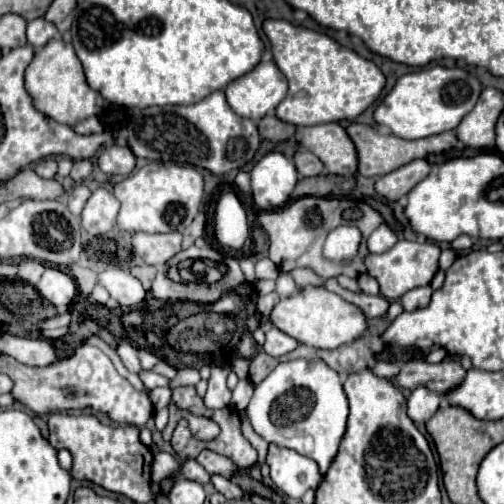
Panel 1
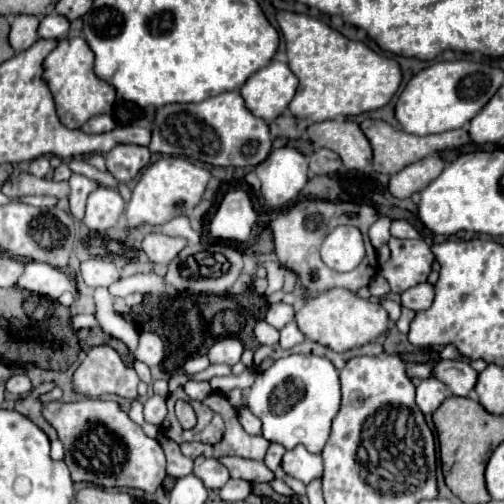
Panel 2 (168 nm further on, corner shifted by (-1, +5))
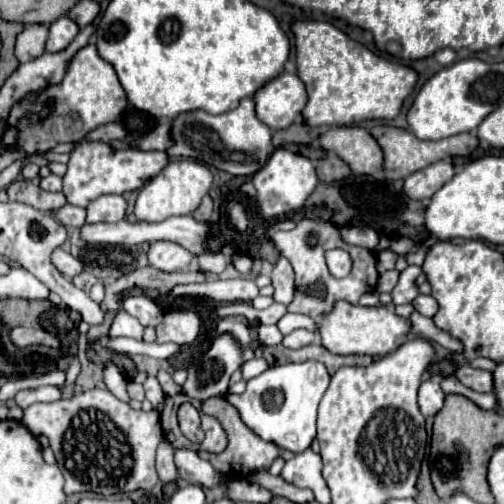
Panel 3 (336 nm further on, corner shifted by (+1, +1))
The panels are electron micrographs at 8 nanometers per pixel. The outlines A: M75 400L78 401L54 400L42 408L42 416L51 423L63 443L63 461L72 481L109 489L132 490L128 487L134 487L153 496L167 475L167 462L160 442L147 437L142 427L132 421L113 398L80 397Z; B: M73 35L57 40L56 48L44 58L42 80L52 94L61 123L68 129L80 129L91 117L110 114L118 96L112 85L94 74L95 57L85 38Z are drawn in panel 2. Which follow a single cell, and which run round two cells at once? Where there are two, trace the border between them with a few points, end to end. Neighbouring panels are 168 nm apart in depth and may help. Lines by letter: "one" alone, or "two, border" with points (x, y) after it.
A: one
B: one

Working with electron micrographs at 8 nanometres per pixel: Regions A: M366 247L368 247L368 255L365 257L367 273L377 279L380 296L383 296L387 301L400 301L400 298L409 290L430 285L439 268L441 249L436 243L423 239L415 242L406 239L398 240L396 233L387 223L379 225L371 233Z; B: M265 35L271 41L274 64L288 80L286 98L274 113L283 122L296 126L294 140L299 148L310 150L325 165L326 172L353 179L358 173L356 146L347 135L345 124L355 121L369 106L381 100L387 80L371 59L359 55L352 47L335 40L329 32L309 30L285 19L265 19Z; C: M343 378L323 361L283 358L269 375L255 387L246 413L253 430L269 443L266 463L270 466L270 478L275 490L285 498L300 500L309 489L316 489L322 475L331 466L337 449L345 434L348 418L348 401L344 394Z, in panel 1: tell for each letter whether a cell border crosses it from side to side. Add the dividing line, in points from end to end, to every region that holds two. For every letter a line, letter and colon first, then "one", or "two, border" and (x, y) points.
A: two, border (398, 241), (381, 253), (368, 253)
B: two, border (342, 123), (327, 122), (296, 127)
C: two, border (270, 445), (275, 443), (307, 455), (317, 464), (322, 474)

